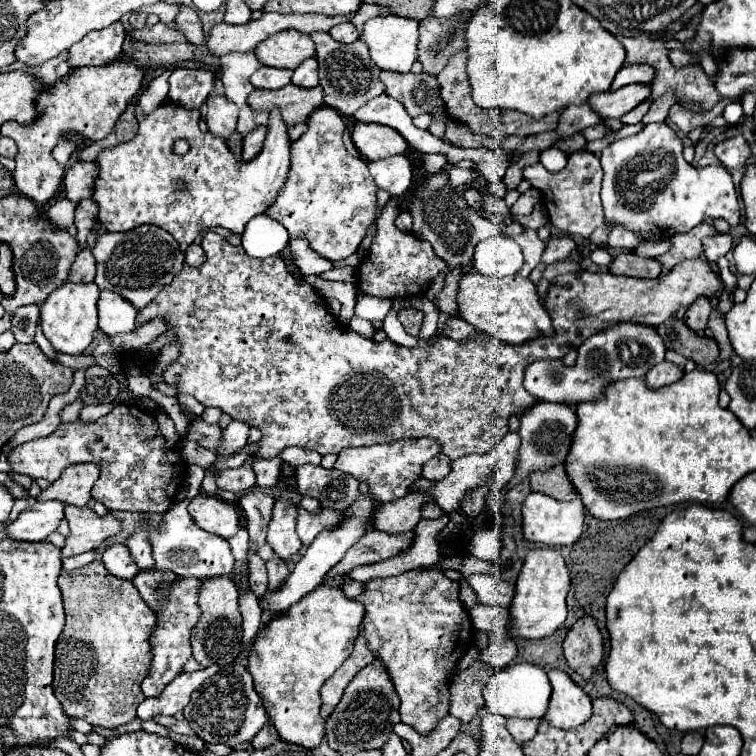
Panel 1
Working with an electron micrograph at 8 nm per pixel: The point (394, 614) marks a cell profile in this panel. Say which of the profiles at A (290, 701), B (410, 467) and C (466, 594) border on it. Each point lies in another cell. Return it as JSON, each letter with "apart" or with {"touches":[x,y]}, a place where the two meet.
{"A":{"touches":[364,613]},"B":"apart","C":{"touches":[459,596]}}

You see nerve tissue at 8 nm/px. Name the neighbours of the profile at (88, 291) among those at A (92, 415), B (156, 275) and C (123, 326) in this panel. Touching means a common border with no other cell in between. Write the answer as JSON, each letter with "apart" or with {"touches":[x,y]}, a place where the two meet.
{"A":"apart","B":{"touches":[97,285]},"C":{"touches":[96,309]}}

